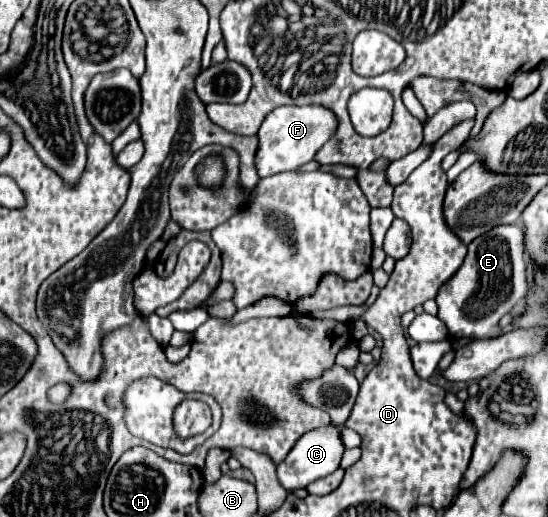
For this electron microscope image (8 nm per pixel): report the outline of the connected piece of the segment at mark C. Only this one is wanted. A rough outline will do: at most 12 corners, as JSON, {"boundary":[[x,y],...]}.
{"boundary":[[341,428],[297,440],[277,466],[285,490],[305,488],[339,468]]}

